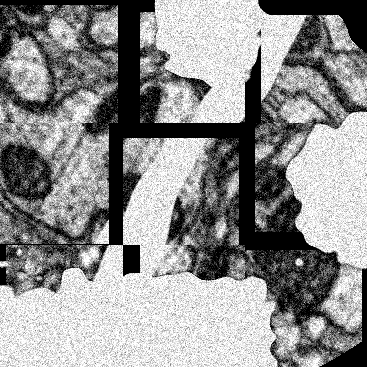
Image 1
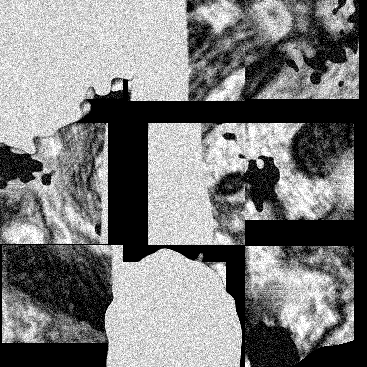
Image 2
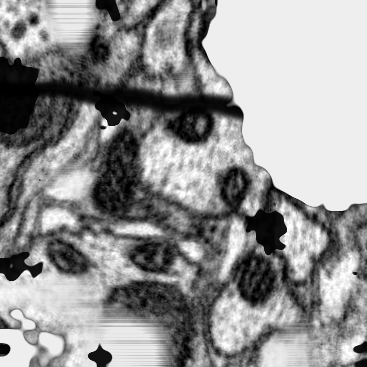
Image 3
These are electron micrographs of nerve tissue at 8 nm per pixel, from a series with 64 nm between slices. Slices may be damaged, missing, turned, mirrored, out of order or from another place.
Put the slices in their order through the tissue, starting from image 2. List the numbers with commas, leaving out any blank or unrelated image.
2, 1, 3

